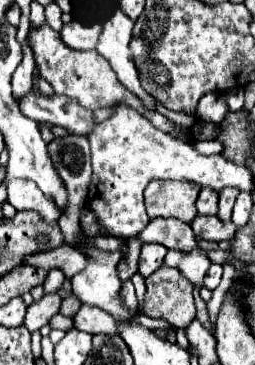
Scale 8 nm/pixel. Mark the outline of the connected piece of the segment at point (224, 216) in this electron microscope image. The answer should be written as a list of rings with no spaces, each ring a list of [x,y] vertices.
[[[222,189],[220,191],[220,211],[218,211],[220,221],[230,221],[230,213],[232,213],[236,195],[238,195],[238,189]]]

